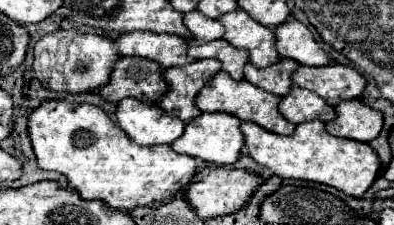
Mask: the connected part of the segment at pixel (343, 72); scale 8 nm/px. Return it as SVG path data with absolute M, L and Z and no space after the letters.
M339 63L323 67L301 65L291 73L291 81L297 87L317 93L331 107L345 99L357 99L365 89L365 77L351 65Z

